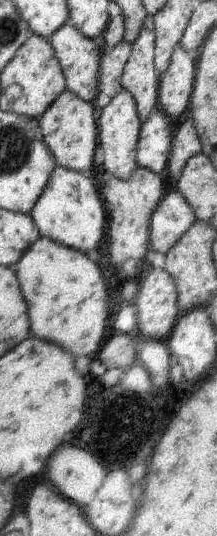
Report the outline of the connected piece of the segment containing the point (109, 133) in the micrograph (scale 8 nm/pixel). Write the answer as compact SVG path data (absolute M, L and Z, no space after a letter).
M123 89L111 102L100 111L100 141L104 150L102 166L111 176L128 181L138 167L137 155L140 143L142 120L138 112L137 101Z

